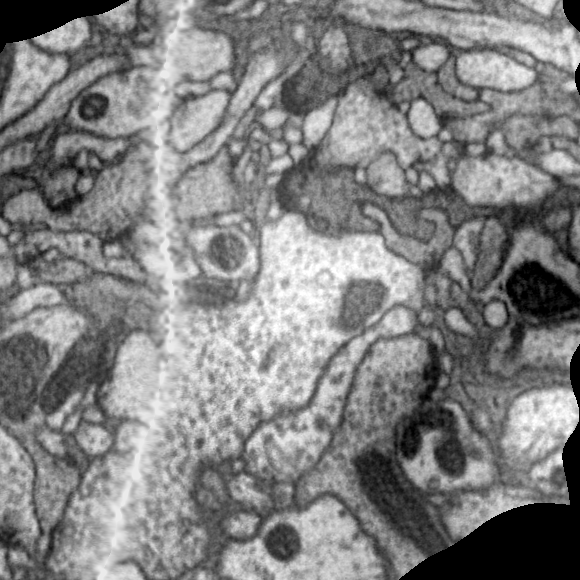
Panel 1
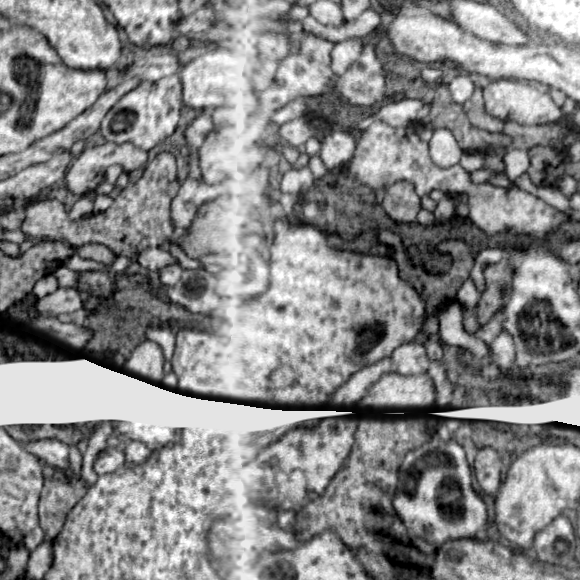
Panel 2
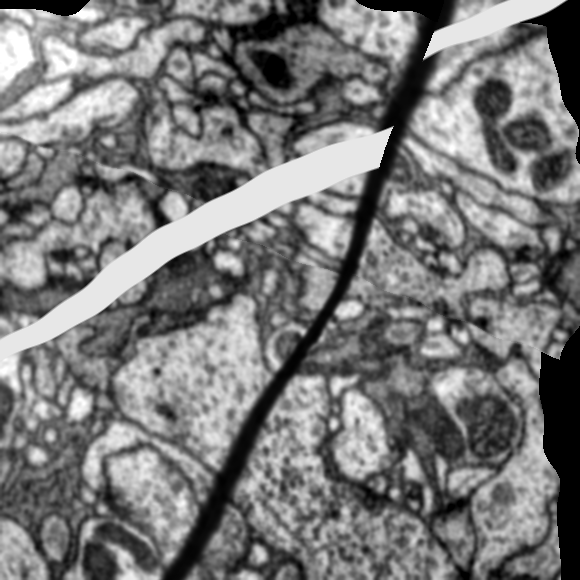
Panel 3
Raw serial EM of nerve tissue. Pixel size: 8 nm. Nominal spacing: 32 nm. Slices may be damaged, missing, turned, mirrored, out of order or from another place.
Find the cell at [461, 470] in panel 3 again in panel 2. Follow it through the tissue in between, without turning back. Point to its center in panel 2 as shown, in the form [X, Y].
[55, 453]

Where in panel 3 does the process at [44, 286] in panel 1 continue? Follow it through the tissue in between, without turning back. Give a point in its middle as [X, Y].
[438, 347]

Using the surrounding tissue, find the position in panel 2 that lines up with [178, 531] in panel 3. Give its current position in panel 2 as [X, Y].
[380, 444]

